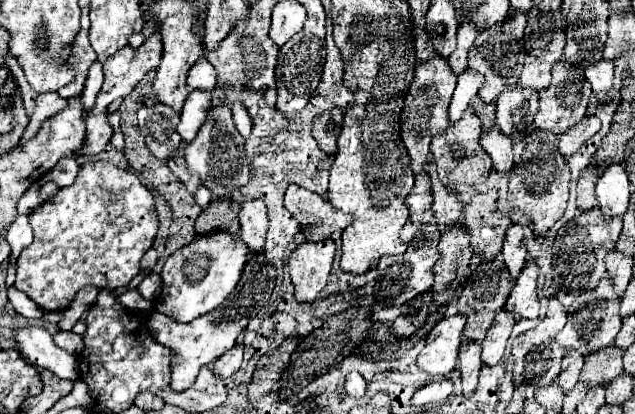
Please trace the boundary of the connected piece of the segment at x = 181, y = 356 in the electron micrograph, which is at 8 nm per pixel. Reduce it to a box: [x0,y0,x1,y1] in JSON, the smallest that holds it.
[149,254,275,392]

